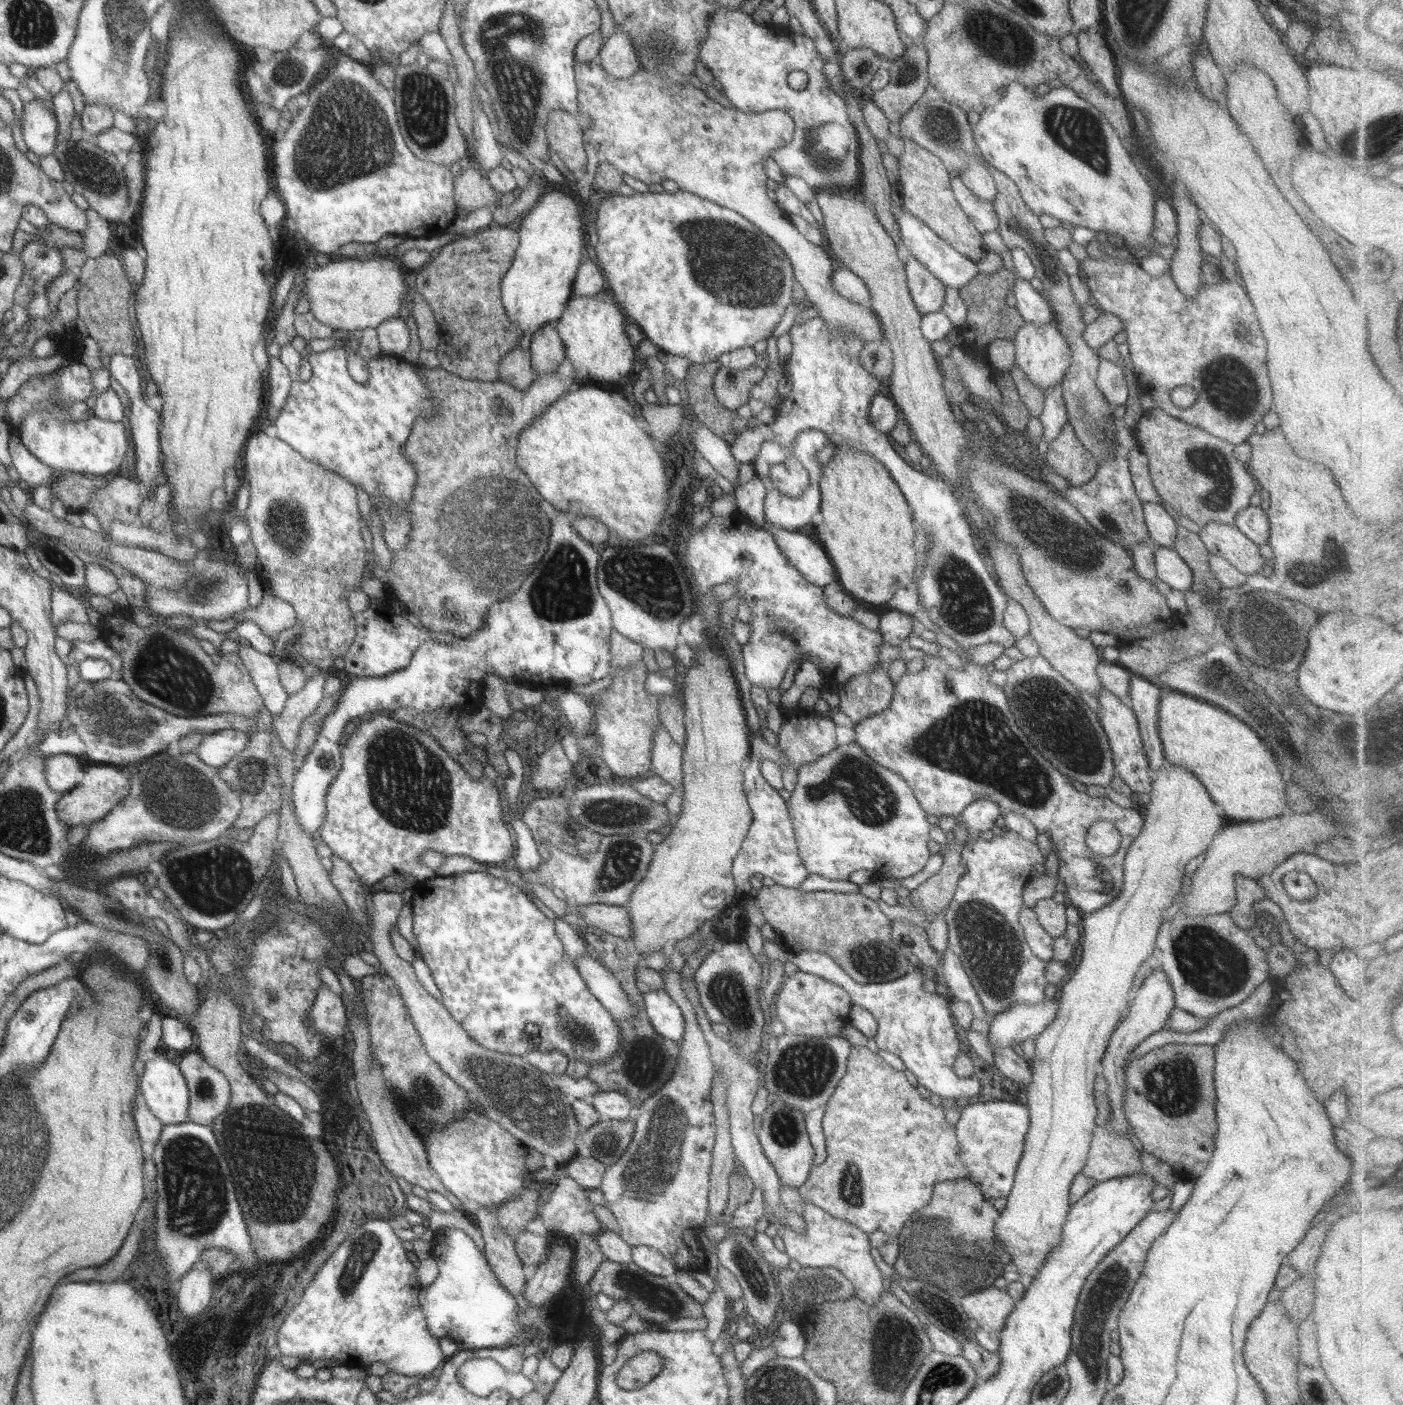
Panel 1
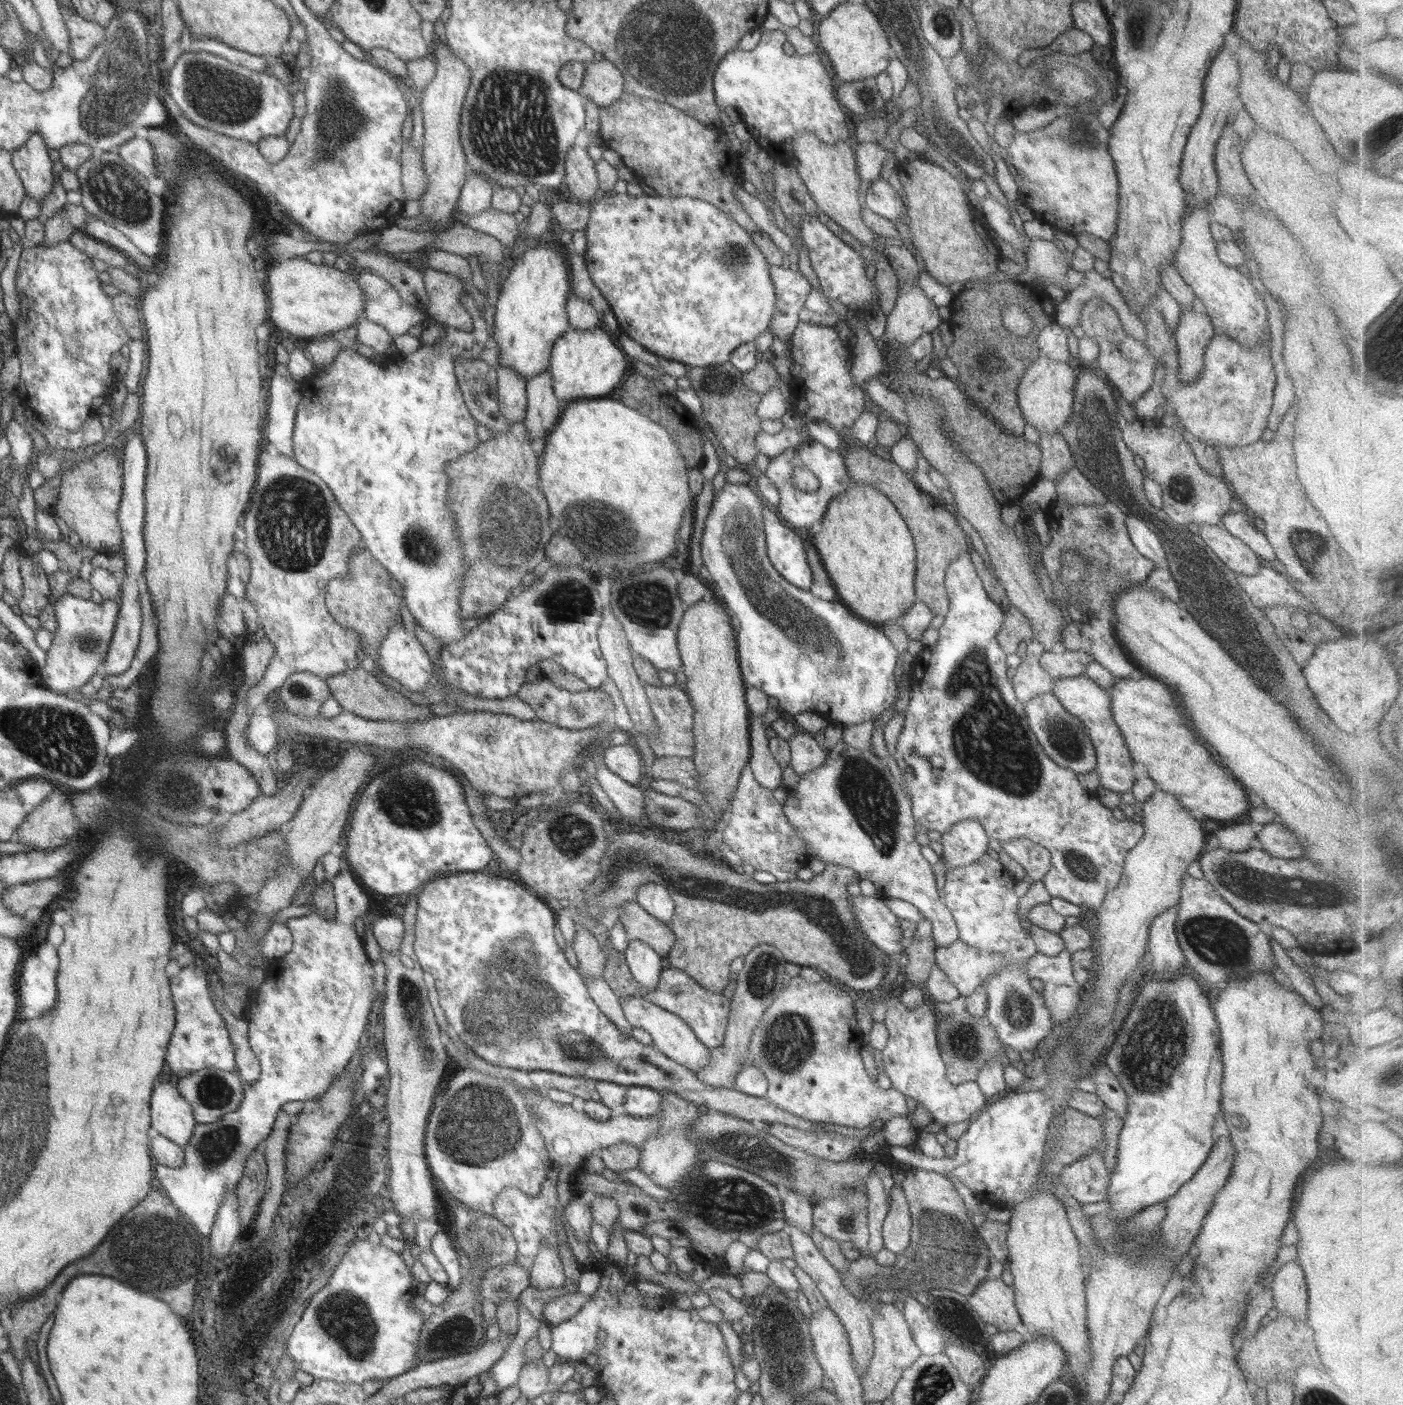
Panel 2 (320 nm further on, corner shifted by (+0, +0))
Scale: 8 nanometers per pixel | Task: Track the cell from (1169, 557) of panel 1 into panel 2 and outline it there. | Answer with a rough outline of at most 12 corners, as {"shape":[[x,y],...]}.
{"shape":[[1127,515],[1131,541],[1144,558],[1168,563],[1162,541],[1144,520]]}

